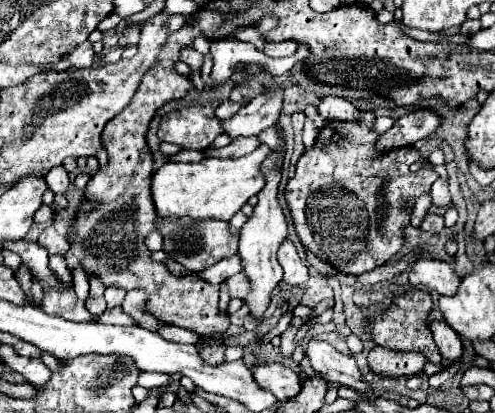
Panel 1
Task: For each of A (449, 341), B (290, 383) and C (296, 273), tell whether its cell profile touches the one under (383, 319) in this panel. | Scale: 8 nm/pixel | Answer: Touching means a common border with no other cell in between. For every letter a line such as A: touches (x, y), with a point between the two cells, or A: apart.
A: touches (434, 340)
B: apart
C: apart

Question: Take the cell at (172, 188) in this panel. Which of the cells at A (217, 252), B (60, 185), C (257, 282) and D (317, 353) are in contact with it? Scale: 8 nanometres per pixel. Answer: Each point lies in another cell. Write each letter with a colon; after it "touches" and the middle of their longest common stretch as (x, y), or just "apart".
A: touches (192, 219)
B: apart
C: touches (262, 174)
D: apart

